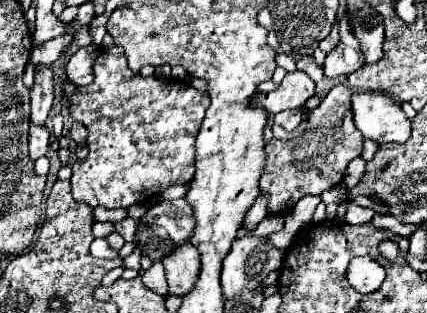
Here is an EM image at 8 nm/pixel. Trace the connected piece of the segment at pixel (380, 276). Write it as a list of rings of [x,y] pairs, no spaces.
[[[358,256],[351,260],[347,268],[347,280],[357,292],[375,292],[385,280],[386,272],[370,256]]]

